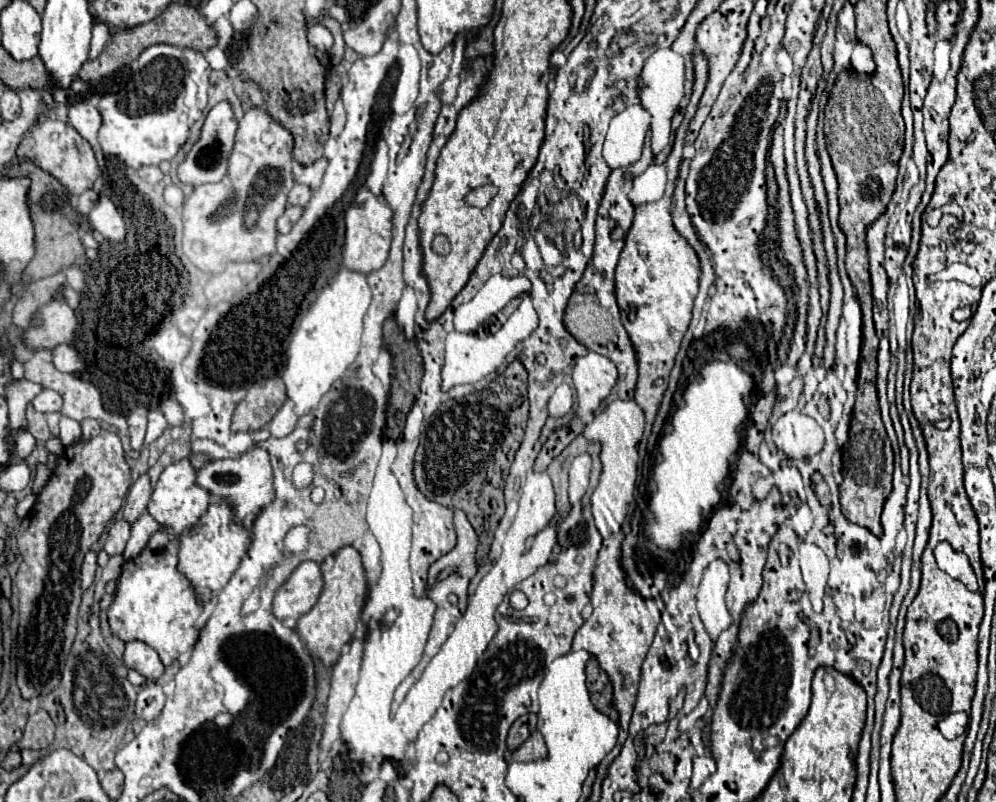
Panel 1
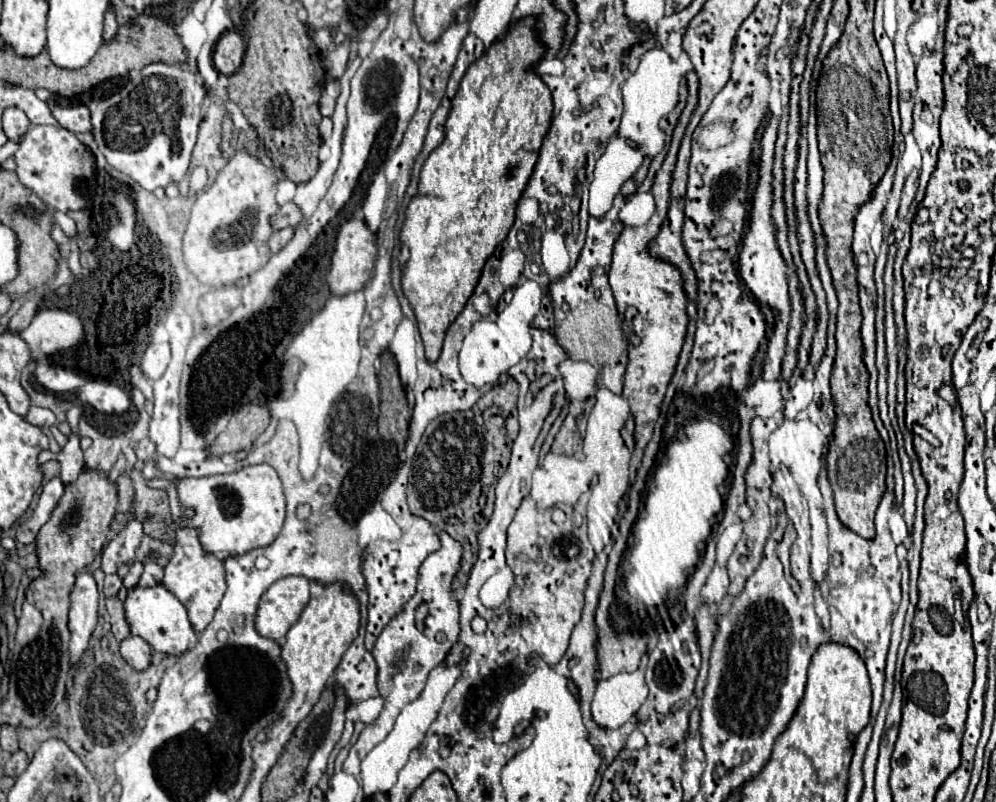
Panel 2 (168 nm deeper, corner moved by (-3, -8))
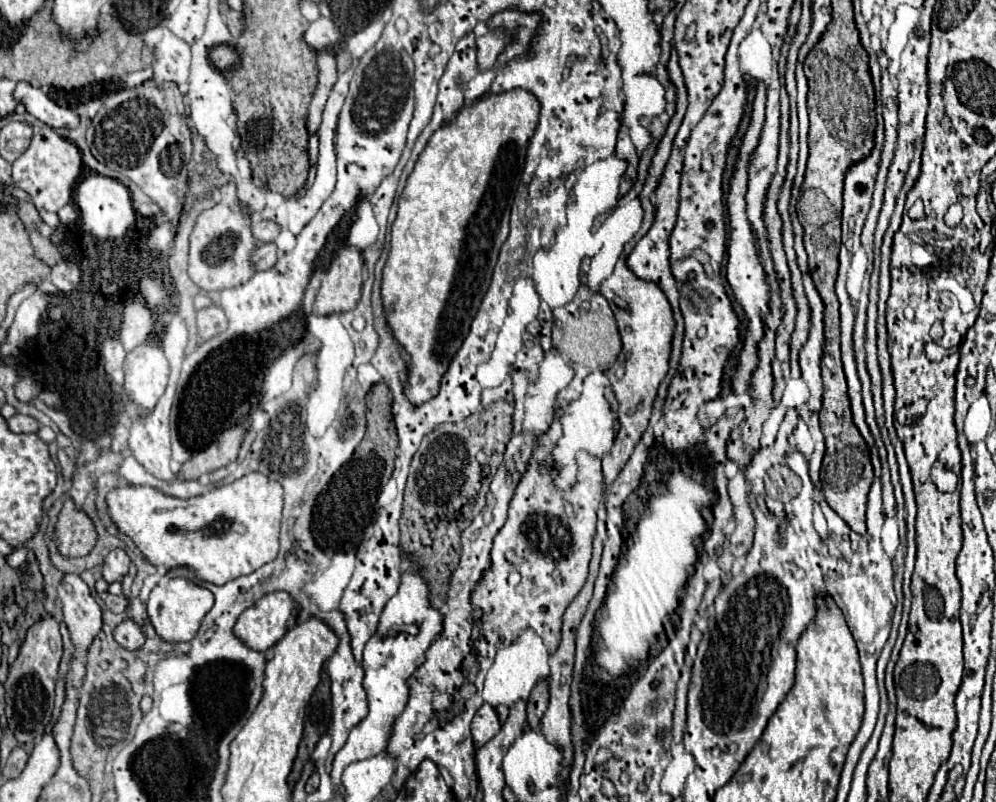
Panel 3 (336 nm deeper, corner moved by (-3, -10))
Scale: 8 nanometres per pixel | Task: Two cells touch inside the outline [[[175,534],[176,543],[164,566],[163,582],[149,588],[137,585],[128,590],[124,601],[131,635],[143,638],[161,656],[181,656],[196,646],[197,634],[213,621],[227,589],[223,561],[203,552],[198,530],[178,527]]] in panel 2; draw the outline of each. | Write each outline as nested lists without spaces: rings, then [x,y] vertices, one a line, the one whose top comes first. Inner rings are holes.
[[[178,527],[175,534],[176,543],[167,565],[164,566],[165,576],[161,584],[185,606],[191,626],[198,634],[213,621],[215,612],[225,595],[227,589],[225,569],[221,558],[203,552],[197,529]]]
[[[162,584],[149,588],[138,585],[129,589],[124,601],[127,623],[131,635],[143,638],[153,652],[159,655],[183,655],[191,651],[198,643],[198,637],[187,615],[185,606],[167,590]]]

